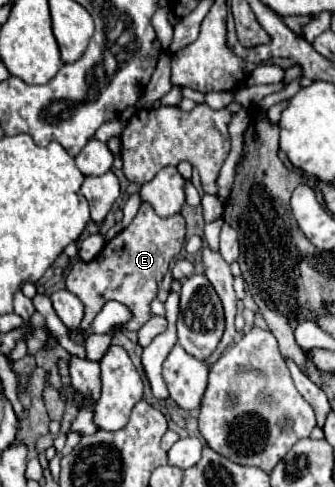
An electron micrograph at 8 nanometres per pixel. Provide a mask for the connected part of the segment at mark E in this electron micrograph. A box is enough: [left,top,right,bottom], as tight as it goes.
[66,202,186,330]

